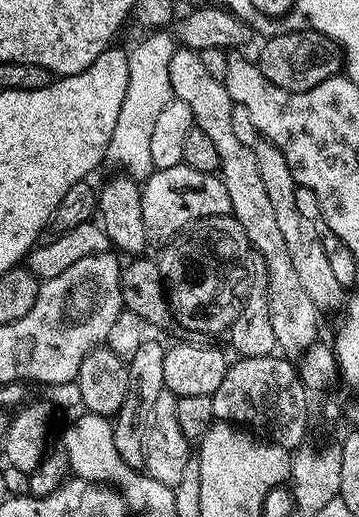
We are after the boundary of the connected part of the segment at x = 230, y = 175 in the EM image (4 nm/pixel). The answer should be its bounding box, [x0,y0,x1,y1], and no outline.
[169,47,321,358]

